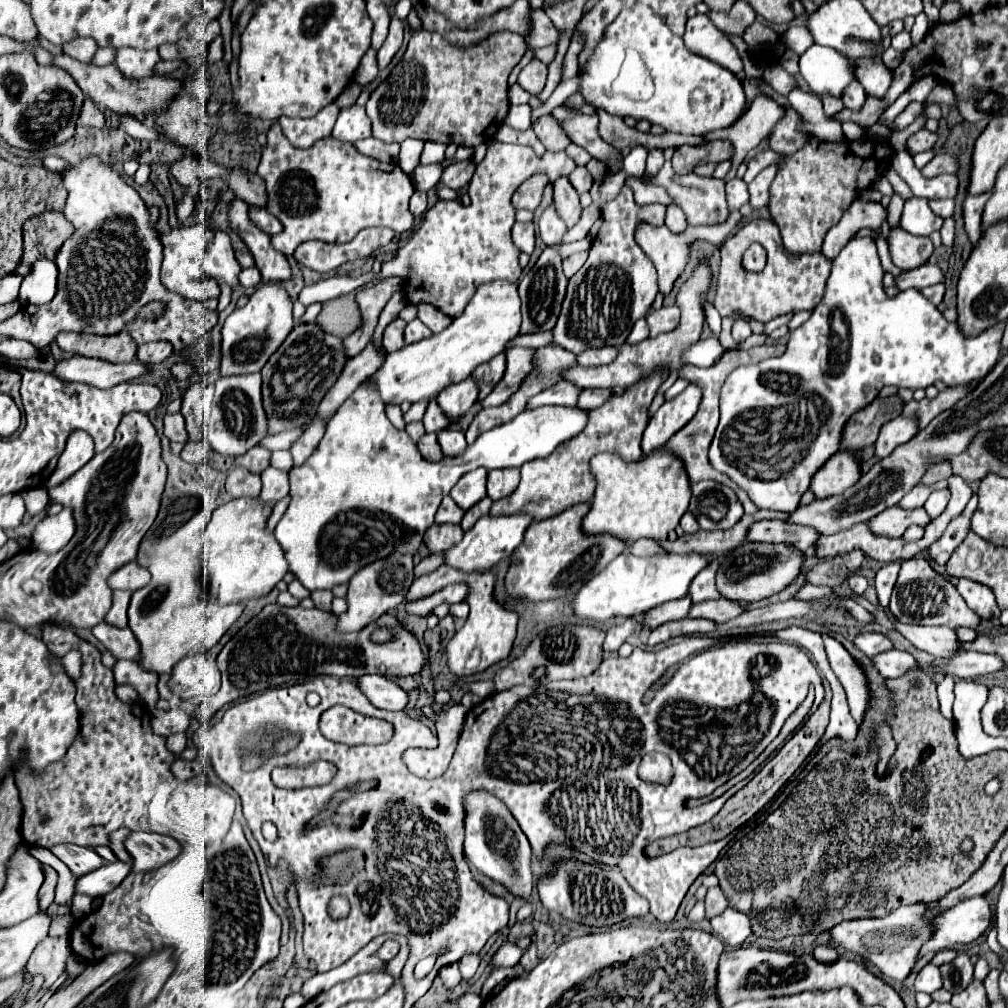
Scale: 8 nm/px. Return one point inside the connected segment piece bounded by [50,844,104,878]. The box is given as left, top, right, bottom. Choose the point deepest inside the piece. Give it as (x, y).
(81, 860)

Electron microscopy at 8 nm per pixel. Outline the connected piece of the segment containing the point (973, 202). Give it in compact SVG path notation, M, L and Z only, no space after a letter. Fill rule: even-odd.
M990 192L978 194L978 196L968 196L962 204L964 230L974 244L980 240L980 218L982 218L982 210L984 210L984 204L988 198L990 198Z

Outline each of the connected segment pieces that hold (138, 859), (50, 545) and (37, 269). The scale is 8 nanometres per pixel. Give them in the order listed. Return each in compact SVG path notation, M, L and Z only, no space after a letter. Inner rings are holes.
M132 832L124 846L132 856L132 872L156 870L182 852L178 840L154 832Z
M64 508L60 514L48 516L36 526L32 534L34 548L46 554L54 554L70 542L70 538L74 536L74 530L76 530L74 512L70 508Z
M38 260L32 266L30 274L24 276L18 302L22 306L26 304L42 306L50 302L56 294L56 278L58 278L58 266L50 260Z

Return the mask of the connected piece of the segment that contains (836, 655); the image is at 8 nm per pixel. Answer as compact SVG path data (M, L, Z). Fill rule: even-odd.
M822 634L822 640L824 640L824 648L828 654L830 666L846 690L850 714L856 720L856 724L860 726L864 722L866 710L870 706L870 688L868 688L866 672L836 638L832 638L830 634Z

